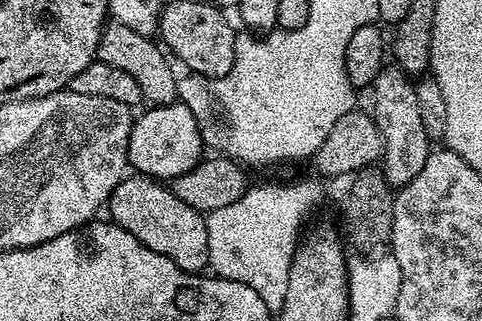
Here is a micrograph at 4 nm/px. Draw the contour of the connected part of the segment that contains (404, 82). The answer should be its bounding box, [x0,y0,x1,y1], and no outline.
[369,64,433,188]

